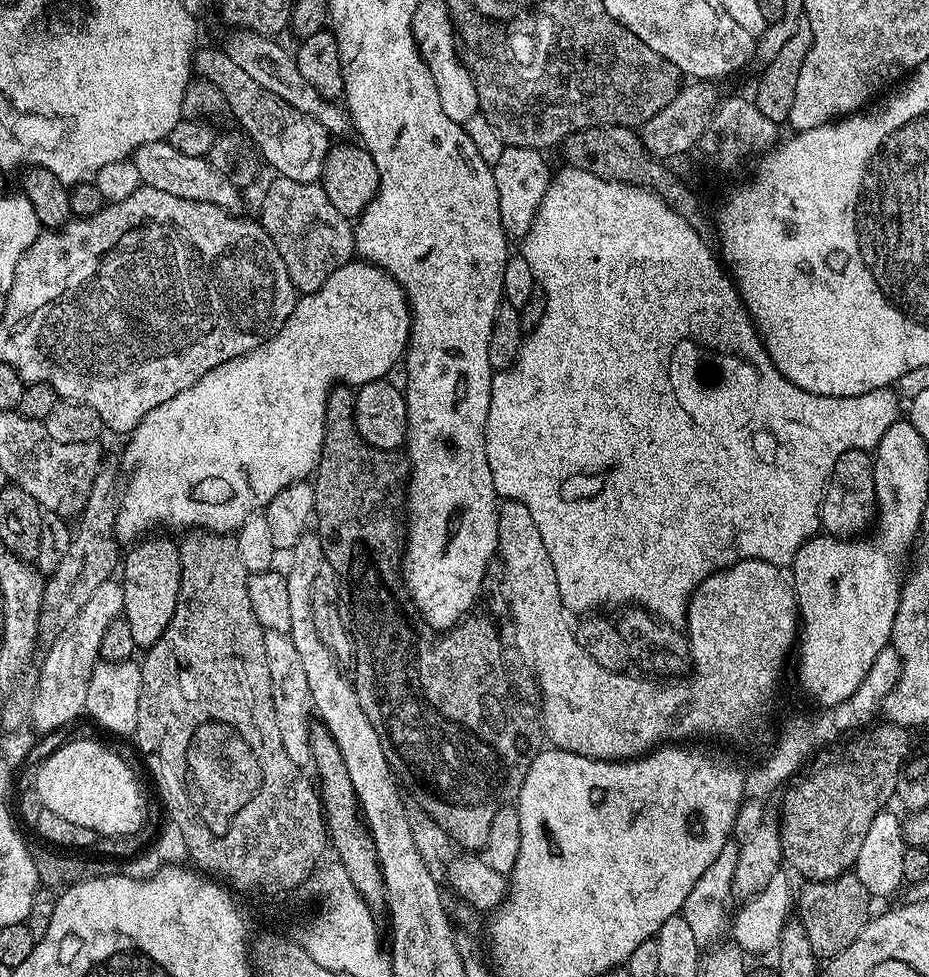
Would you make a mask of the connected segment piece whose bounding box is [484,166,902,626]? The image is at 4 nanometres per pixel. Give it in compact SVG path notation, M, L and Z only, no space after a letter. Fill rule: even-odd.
M571 166L564 168L562 172L556 172L551 177L541 205L538 206L533 226L522 239L522 245L524 245L522 255L533 268L533 276L539 291L544 293L546 310L542 322L538 322L538 326L525 335L524 345L520 348L515 364L511 368L497 371L493 375L492 409L486 418L486 430L484 431L486 462L490 462L490 474L494 478L497 497L522 502L522 506L526 506L526 510L530 510L531 516L534 517L534 522L538 526L538 534L542 534L541 542L546 546L546 554L550 554L550 562L554 565L554 578L558 578L558 594L562 594L562 602L569 613L592 614L597 610L608 610L604 608L617 607L616 609L619 609L621 606L639 606L647 608L658 619L665 620L667 624L680 626L688 619L688 601L691 600L694 590L708 576L712 576L724 568L729 568L730 565L736 564L739 560L761 560L777 566L791 565L792 559L796 557L800 547L821 531L818 493L822 494L826 490L828 479L834 470L834 462L838 462L838 458L842 458L842 454L846 454L849 445L844 442L841 444L820 444L820 431L823 428L876 428L875 430L885 432L890 430L890 426L901 415L902 404L900 408L900 400L896 397L895 392L897 389L892 386L870 390L866 394L858 394L857 396L819 396L818 394L810 394L796 386L794 382L790 382L772 364L770 354L764 348L764 341L761 340L760 333L756 331L755 323L749 316L744 301L740 299L740 293L737 292L731 275L722 267L717 255L715 258L708 250L709 243L700 237L699 232L692 229L690 222L686 222L686 218L682 218L682 214L674 211L658 193L652 191L651 187L623 184L617 180L598 178L598 174L590 174L586 170L578 170Z

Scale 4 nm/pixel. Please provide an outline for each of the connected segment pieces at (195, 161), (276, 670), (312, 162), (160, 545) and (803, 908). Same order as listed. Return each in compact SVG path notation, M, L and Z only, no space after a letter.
M167 140L146 142L137 148L134 159L138 166L141 185L154 190L166 190L166 194L174 194L174 198L186 198L203 204L213 204L225 210L236 210L240 204L241 189L236 188L218 170L214 170L205 157L190 158L190 154L182 154L182 150L174 150Z
M286 632L264 633L264 645L266 646L266 662L270 666L270 678L272 679L272 697L274 698L274 710L278 722L278 734L282 734L282 747L286 749L286 755L290 762L302 770L313 767L312 762L312 729L308 724L308 718L312 718L314 709L310 685L306 679L304 667L294 646L291 635Z
M199 49L193 55L193 71L201 79L222 90L227 99L227 111L234 116L242 128L240 130L251 140L263 161L275 169L277 175L307 184L319 181L326 154L332 145L332 136L317 119L294 110L278 94L259 85L221 49Z
M152 534L147 538L141 538L131 545L132 548L122 556L122 583L124 585L124 610L123 619L127 620L137 649L147 650L158 642L162 636L162 630L170 624L170 618L174 616L174 606L178 604L178 586L182 582L182 562L180 561L180 546L174 539L167 540L164 534Z
M845 874L833 880L809 880L803 886L805 888L801 892L799 889L798 892L798 919L806 926L806 938L810 938L810 946L817 957L837 956L839 952L846 950L846 946L850 946L850 942L854 942L854 938L858 938L858 934L870 919L870 911L868 912L870 897L866 886L862 886L862 882L858 882L854 874Z

